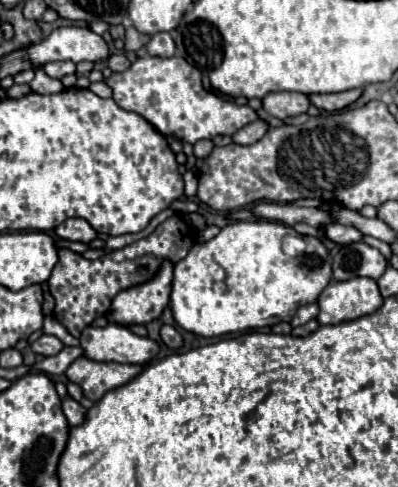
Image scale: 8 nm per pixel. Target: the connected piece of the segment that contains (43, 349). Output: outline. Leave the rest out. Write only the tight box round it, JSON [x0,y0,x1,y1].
[31,334,63,356]

